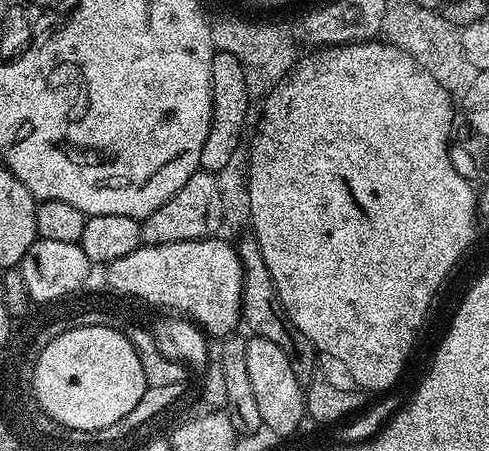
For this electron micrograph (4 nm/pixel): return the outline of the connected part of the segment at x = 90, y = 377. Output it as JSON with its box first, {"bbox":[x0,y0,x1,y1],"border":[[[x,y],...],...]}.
{"bbox":[32,325,147,431],"border":[[[113,325],[86,326],[72,328],[56,336],[32,364],[34,370],[33,400],[43,415],[66,426],[70,430],[104,431],[116,424],[136,407],[147,388],[144,380],[144,368],[140,365],[140,356],[132,348],[129,337]]]}

